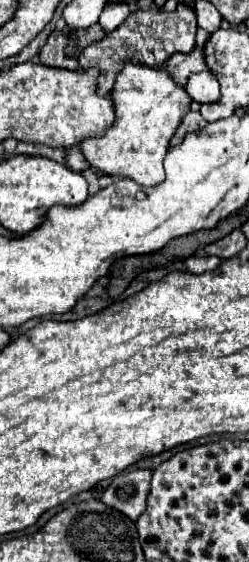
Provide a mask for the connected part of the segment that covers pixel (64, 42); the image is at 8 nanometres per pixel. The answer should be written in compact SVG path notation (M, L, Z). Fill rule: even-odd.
M94 24L84 30L72 30L70 26L62 30L54 30L46 44L40 48L40 62L44 66L52 68L66 68L66 70L78 70L78 54L92 44L94 40L104 38L104 30L100 24Z

